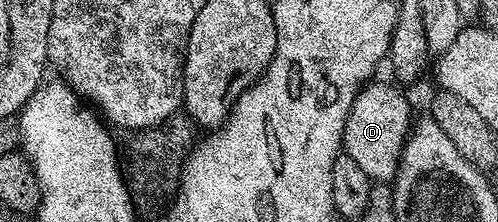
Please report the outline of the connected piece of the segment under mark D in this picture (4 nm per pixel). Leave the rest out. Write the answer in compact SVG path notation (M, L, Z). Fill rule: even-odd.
M372 81L359 90L359 96L347 114L343 134L343 151L379 185L387 185L394 180L403 146L407 144L413 126L410 101L398 91L400 88L394 82L391 83Z

